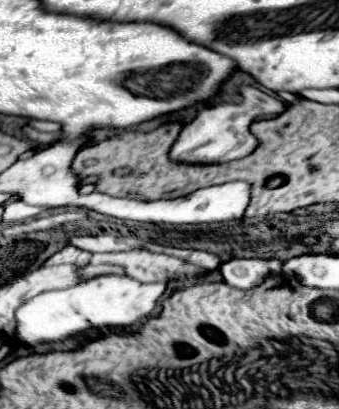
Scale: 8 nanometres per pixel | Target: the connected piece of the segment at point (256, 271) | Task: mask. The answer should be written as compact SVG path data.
M229 260L221 264L221 274L225 282L239 290L249 290L259 286L265 278L281 274L281 262L279 260Z

